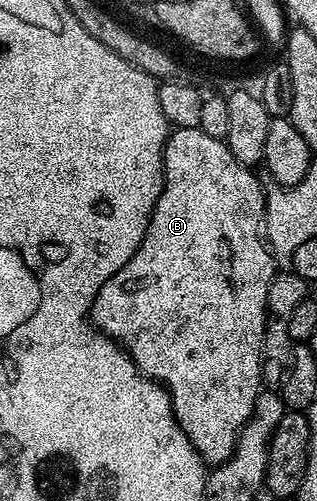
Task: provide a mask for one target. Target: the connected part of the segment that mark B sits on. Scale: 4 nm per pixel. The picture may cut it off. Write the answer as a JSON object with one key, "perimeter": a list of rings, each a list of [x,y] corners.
{"perimeter":[[[199,127],[173,129],[166,138],[166,152],[162,155],[162,163],[164,165],[162,193],[154,207],[148,230],[136,254],[132,254],[132,258],[128,258],[128,262],[124,262],[124,266],[116,270],[116,274],[112,274],[108,282],[104,282],[104,286],[100,286],[90,307],[89,319],[99,332],[109,336],[115,344],[121,344],[126,349],[140,372],[149,376],[151,380],[157,380],[169,392],[174,416],[184,430],[184,434],[207,465],[217,466],[223,464],[234,452],[242,427],[248,422],[256,398],[264,388],[262,339],[266,337],[266,299],[268,286],[274,281],[276,275],[274,258],[270,254],[262,233],[266,214],[266,194],[264,184],[253,176],[254,172],[232,156],[225,139],[204,134]]]}

